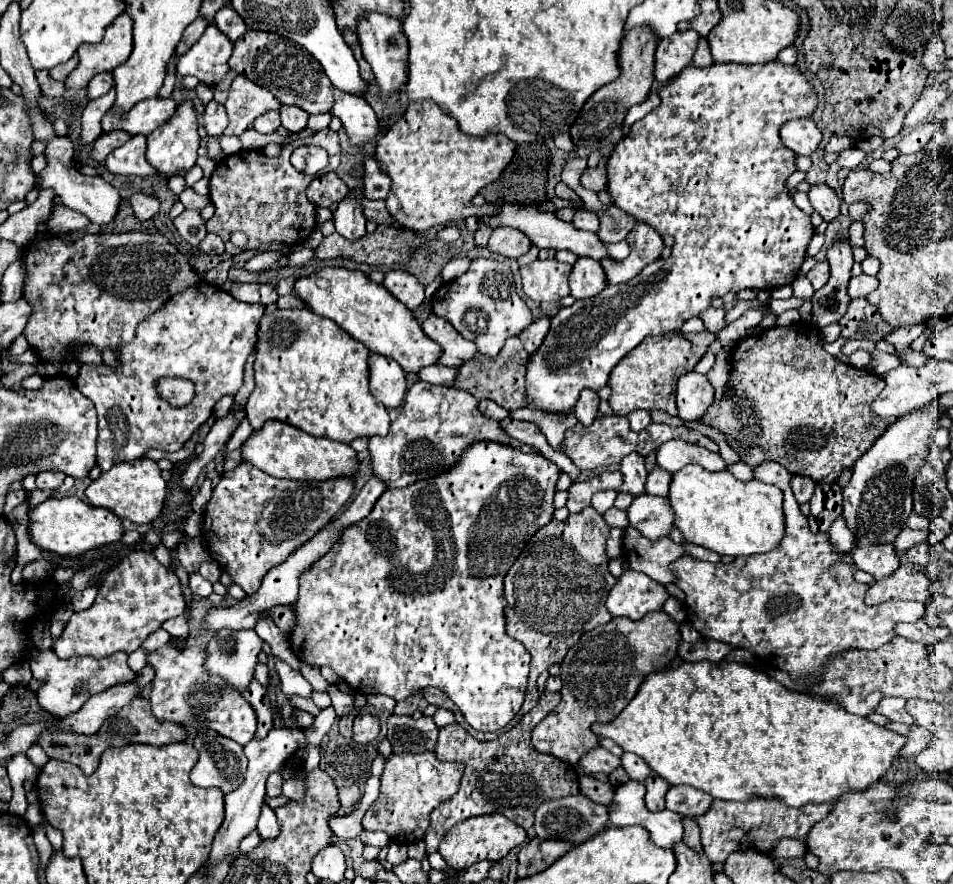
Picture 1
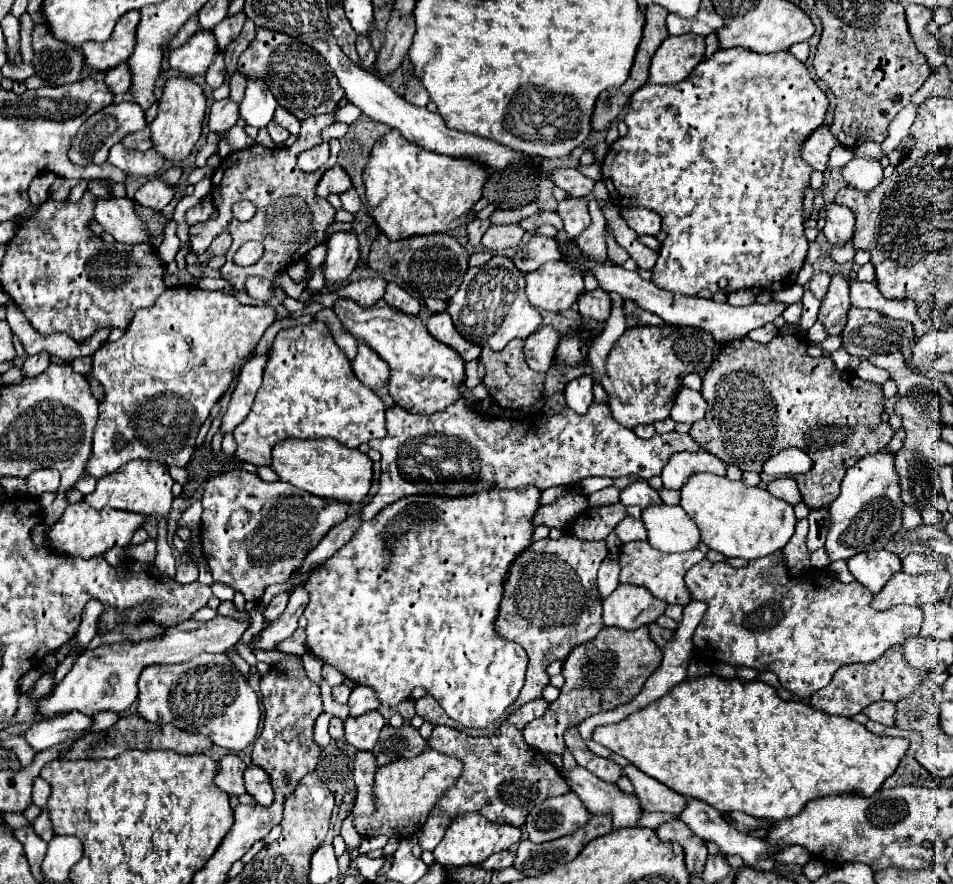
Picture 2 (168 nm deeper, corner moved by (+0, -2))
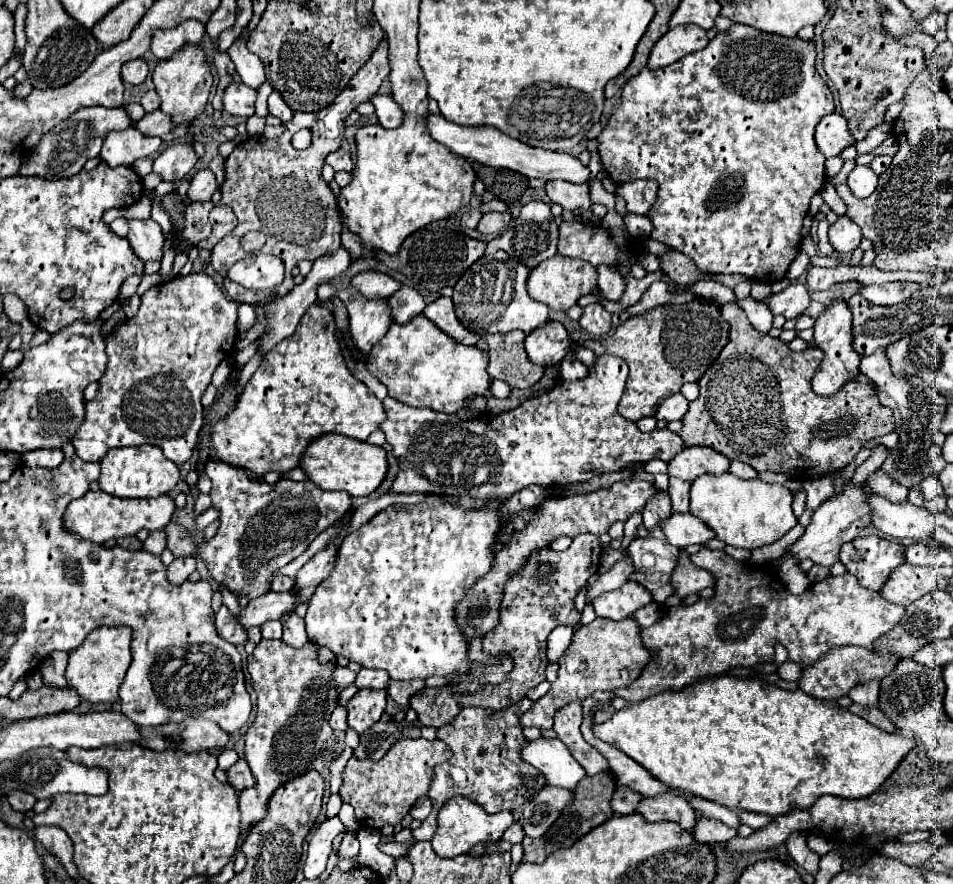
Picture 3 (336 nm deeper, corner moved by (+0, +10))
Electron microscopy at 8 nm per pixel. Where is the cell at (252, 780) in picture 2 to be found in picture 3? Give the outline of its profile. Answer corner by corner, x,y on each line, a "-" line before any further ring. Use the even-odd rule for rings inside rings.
240,758
232,768
228,768
228,778
230,778
230,784
236,790
242,790
242,788
248,788
248,786
256,784
256,778
252,776
250,766
244,758

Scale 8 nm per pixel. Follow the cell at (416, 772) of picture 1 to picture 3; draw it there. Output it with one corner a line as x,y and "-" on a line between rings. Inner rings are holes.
398,740
382,760
378,762
360,762
358,758
350,758
346,768
344,768
344,784
340,788
340,796
344,802
348,802
354,812
356,812
356,818
360,822
360,826
366,826
366,828
376,828
380,830
384,824
400,824
400,820
408,814
408,810
412,808
412,804
420,798
420,796
426,796
432,780
434,780
434,766
442,764
442,762
448,762
452,756
450,748
446,742
442,740

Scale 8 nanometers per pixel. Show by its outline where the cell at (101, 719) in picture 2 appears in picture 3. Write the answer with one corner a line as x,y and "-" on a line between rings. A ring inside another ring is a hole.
12,790
6,798
8,798
10,806
12,806
14,810
18,810
18,812
32,810
32,806
34,806
34,802
36,802
36,798
34,798
32,794
28,794
28,792
20,792
20,790

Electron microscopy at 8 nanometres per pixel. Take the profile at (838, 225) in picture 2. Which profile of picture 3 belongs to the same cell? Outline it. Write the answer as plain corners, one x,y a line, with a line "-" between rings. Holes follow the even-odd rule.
842,214
830,226
828,238
830,238
830,244
834,246
834,250
838,250
842,254
848,254
848,252
852,252
860,244
862,232
860,232
860,226
856,222
852,222
852,218

